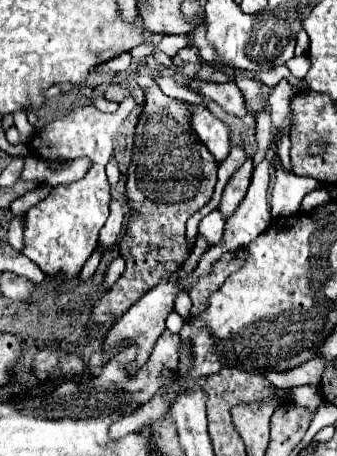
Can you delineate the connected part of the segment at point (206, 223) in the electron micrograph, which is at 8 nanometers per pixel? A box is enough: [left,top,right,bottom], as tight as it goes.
[199,212,225,246]

